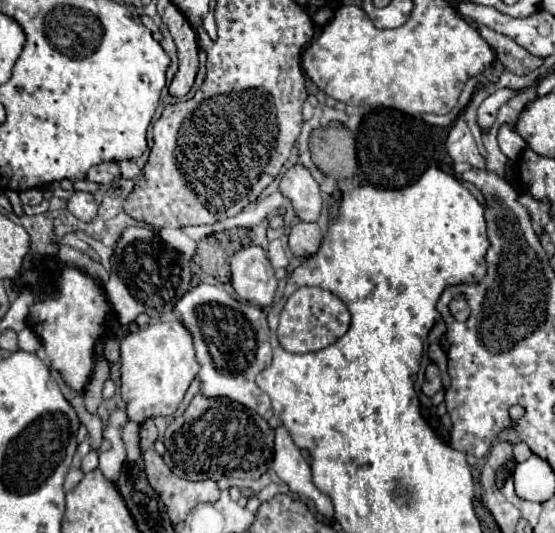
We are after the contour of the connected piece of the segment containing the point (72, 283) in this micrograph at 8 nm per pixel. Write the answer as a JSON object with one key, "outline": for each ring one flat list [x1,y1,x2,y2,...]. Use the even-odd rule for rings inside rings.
{"outline":[[65,267,55,283,57,297,37,299,29,313,29,327,37,331,43,341,51,367,61,375,63,383,81,393,93,369,93,351,97,339,103,335,103,321,109,311,101,285,79,269]]}

